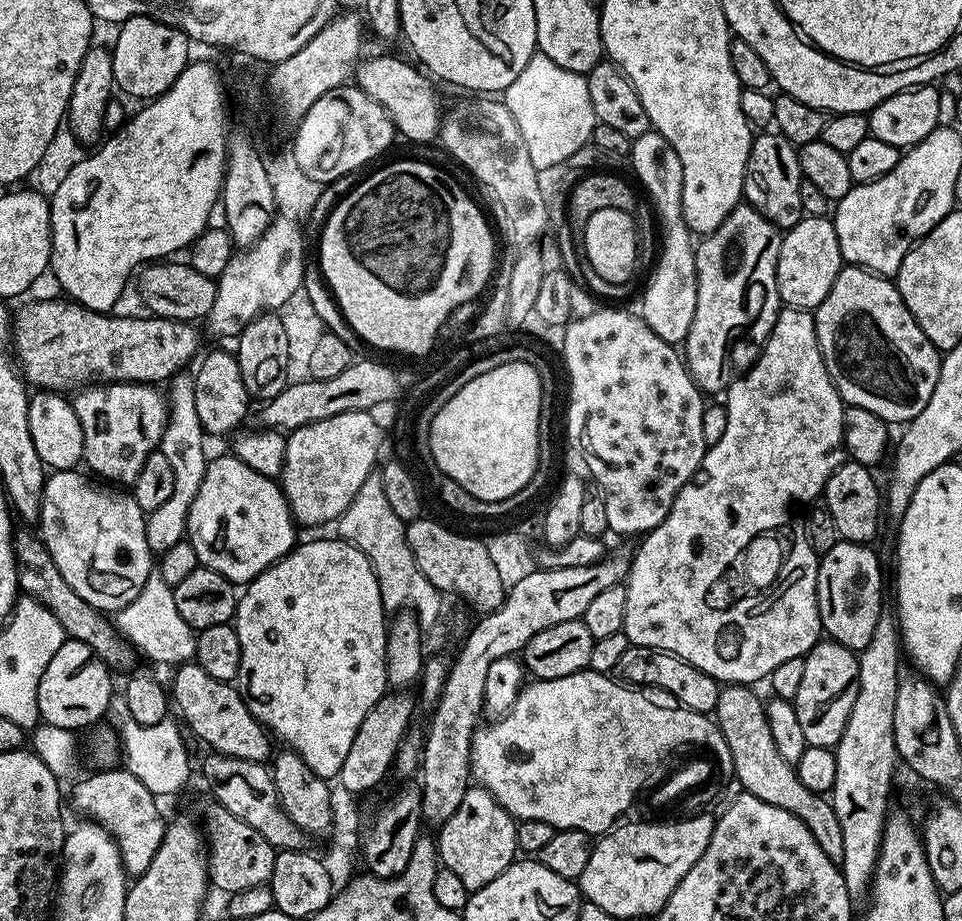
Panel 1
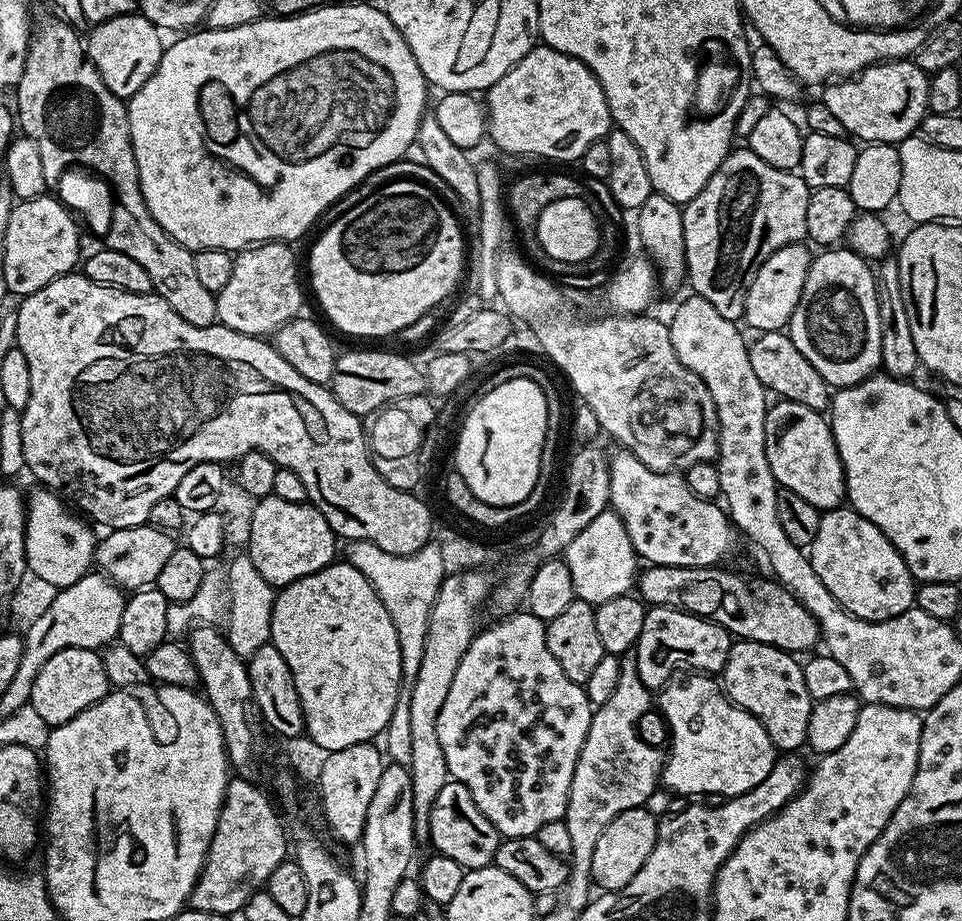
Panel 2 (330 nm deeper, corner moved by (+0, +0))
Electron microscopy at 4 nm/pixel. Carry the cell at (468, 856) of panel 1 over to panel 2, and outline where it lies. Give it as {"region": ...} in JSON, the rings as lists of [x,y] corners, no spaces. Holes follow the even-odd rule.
{"region":[[[449,779],[448,784],[438,790],[438,798],[434,798],[434,808],[430,810],[428,840],[436,847],[433,849],[439,855],[454,858],[454,862],[458,862],[466,870],[487,868],[495,861],[501,839],[494,822],[490,822],[490,818],[486,818],[486,814],[478,810],[466,786],[462,786],[457,780]]]}

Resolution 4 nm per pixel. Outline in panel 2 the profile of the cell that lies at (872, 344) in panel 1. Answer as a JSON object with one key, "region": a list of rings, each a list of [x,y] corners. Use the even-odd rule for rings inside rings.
{"region":[[[832,246],[813,259],[802,298],[787,326],[794,346],[833,389],[860,384],[880,368],[882,322],[869,261],[848,246]]]}

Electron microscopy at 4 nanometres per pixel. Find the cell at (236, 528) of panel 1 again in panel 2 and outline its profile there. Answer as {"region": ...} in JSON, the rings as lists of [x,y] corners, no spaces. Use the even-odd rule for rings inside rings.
{"region":[[[270,495],[255,501],[256,509],[252,512],[252,521],[248,524],[248,549],[246,555],[252,560],[258,574],[273,586],[283,586],[298,578],[306,578],[306,574],[314,574],[327,564],[333,563],[338,556],[338,537],[332,531],[330,522],[311,503],[286,502],[286,498]]]}

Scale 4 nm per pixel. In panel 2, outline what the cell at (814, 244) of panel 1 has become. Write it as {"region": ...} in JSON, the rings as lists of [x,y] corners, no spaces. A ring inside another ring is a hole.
{"region":[[[787,244],[782,246],[754,274],[754,282],[750,282],[750,290],[746,294],[746,306],[742,317],[743,323],[753,328],[753,333],[778,332],[787,329],[790,318],[802,298],[802,290],[806,286],[806,274],[810,270],[814,256],[808,253],[809,245]]]}

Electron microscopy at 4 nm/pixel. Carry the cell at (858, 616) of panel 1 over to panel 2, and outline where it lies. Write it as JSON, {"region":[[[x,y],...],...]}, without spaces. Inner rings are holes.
{"region":[[[851,506],[827,509],[818,522],[818,534],[814,534],[814,542],[810,545],[810,559],[814,566],[814,574],[822,578],[826,590],[838,598],[838,602],[850,614],[870,622],[882,622],[886,618],[894,618],[916,603],[917,581],[913,580],[902,554],[888,541],[886,534],[874,526],[866,518],[862,518]]]}

